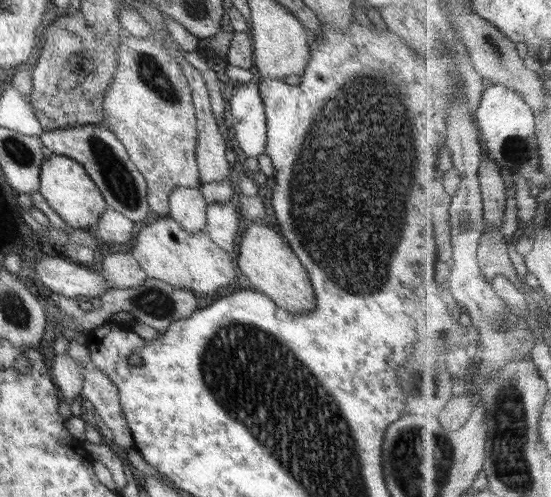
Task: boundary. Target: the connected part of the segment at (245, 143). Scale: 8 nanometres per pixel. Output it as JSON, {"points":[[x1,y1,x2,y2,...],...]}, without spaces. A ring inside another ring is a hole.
{"points":[[241,83,231,89,228,103,237,145,245,156,256,159,265,151,266,125,255,83]]}

